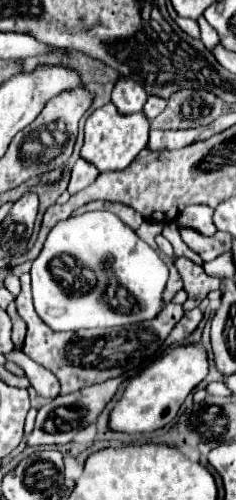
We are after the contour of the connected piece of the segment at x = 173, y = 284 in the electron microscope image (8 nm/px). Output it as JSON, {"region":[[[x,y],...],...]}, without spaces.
{"region":[[[167,263],[167,267],[169,267],[169,281],[167,281],[167,287],[165,287],[165,293],[163,293],[163,301],[165,303],[169,303],[171,299],[173,299],[173,295],[183,287],[183,283],[181,283],[181,277],[179,277],[179,273],[177,273],[177,269],[175,267],[171,267],[169,263]]]}

